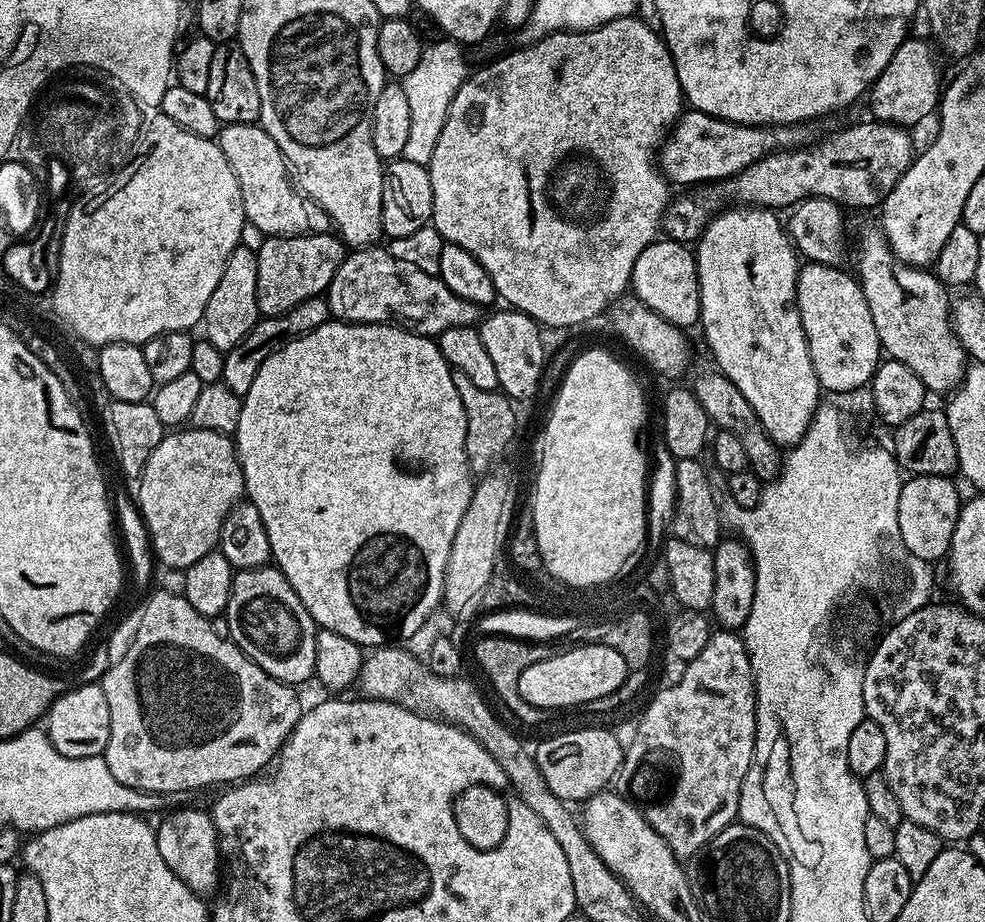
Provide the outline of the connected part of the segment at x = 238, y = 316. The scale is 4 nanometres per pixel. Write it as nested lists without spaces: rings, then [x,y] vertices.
[[[241,246],[234,250],[234,254],[230,254],[226,262],[226,270],[222,270],[222,282],[218,282],[214,294],[210,294],[210,302],[206,306],[202,321],[203,335],[214,346],[218,346],[220,352],[225,353],[234,346],[238,346],[238,342],[242,342],[242,338],[246,338],[246,334],[250,334],[257,320],[261,319],[257,294],[256,253],[251,247],[248,249],[247,246]]]

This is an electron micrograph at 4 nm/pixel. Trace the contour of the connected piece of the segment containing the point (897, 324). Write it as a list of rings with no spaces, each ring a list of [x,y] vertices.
[[[868,224],[856,244],[855,275],[870,306],[880,347],[891,359],[902,362],[922,378],[929,393],[951,393],[960,387],[966,371],[966,353],[952,328],[949,289],[928,268],[915,268],[894,254],[883,227]]]

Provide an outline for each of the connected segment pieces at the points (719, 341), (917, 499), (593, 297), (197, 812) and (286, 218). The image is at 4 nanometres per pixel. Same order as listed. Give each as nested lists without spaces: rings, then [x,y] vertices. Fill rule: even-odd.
[[[729,206],[717,212],[704,228],[694,244],[700,291],[698,328],[704,331],[704,340],[716,359],[715,367],[742,390],[742,398],[754,406],[754,414],[758,414],[758,422],[762,422],[766,434],[770,434],[775,444],[793,446],[806,434],[816,409],[822,404],[822,389],[814,374],[814,362],[810,362],[796,305],[802,260],[787,227],[776,216],[779,215],[770,208]]]
[[[914,475],[903,481],[898,499],[898,540],[911,559],[937,562],[947,557],[962,507],[962,495],[954,481],[952,476]]]
[[[635,15],[623,16],[588,32],[555,32],[530,46],[509,50],[477,67],[480,69],[477,72],[475,69],[454,94],[442,134],[438,134],[434,154],[426,166],[430,174],[430,190],[434,194],[432,227],[438,230],[444,243],[470,250],[470,254],[486,266],[486,274],[490,274],[490,282],[494,282],[497,297],[505,300],[509,309],[526,314],[545,329],[576,328],[604,311],[605,315],[614,302],[629,291],[634,262],[638,262],[638,254],[657,239],[664,211],[670,203],[670,184],[658,167],[658,149],[672,125],[680,119],[686,101],[678,82],[678,70],[674,70],[674,58],[664,43],[663,35],[653,25],[652,29],[646,21],[636,19]],[[488,135],[496,136],[494,152],[480,154],[478,144]]]
[[[180,808],[177,812],[171,812],[163,817],[165,820],[161,824],[155,825],[158,850],[166,866],[170,866],[170,870],[174,870],[174,874],[190,886],[190,890],[199,894],[215,893],[222,880],[222,861],[211,815],[200,808]]]
[[[259,123],[225,124],[218,133],[218,143],[222,154],[226,154],[226,162],[230,162],[230,170],[234,170],[234,178],[238,178],[238,186],[242,190],[244,219],[261,232],[261,237],[303,236],[307,232],[326,232],[333,227],[332,219],[313,200],[305,199],[294,187],[290,179],[290,165],[278,150],[278,142],[274,142],[274,138],[270,138],[270,134],[266,134]]]

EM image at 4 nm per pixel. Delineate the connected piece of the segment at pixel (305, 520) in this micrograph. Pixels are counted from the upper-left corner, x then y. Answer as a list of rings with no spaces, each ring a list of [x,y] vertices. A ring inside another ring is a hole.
[[[329,318],[325,324],[307,332],[305,336],[299,336],[297,340],[291,340],[284,344],[277,352],[272,352],[266,362],[262,362],[262,370],[254,374],[254,383],[250,390],[242,397],[242,418],[238,418],[238,426],[234,433],[236,457],[240,460],[242,474],[244,475],[244,490],[247,503],[258,506],[258,514],[262,514],[262,526],[266,526],[266,538],[270,538],[270,550],[275,567],[290,582],[294,594],[306,606],[312,620],[320,628],[334,630],[334,634],[342,634],[342,638],[350,638],[350,642],[359,644],[368,650],[375,650],[381,646],[391,645],[393,642],[408,642],[412,635],[427,622],[435,608],[439,609],[444,594],[444,575],[446,574],[446,562],[450,558],[450,546],[454,546],[454,534],[458,534],[458,526],[462,523],[462,514],[466,514],[466,506],[470,506],[472,489],[474,487],[474,473],[468,465],[466,454],[466,410],[462,406],[462,398],[458,398],[458,390],[454,387],[452,367],[442,358],[442,350],[439,343],[431,336],[420,336],[404,326],[397,326],[391,322],[387,324],[347,324],[345,320]]]

